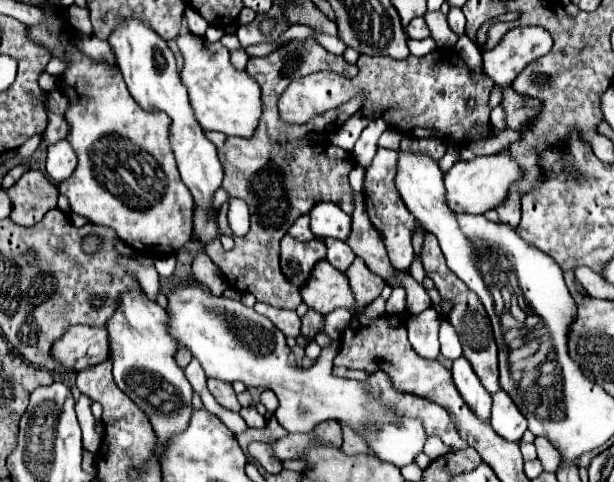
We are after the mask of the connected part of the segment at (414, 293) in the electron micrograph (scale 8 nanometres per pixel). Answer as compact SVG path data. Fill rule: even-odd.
M395 272L395 280L399 282L399 286L403 286L407 290L407 310L409 314L419 314L421 310L431 306L431 298L427 296L425 288L419 286L411 274L407 272Z

